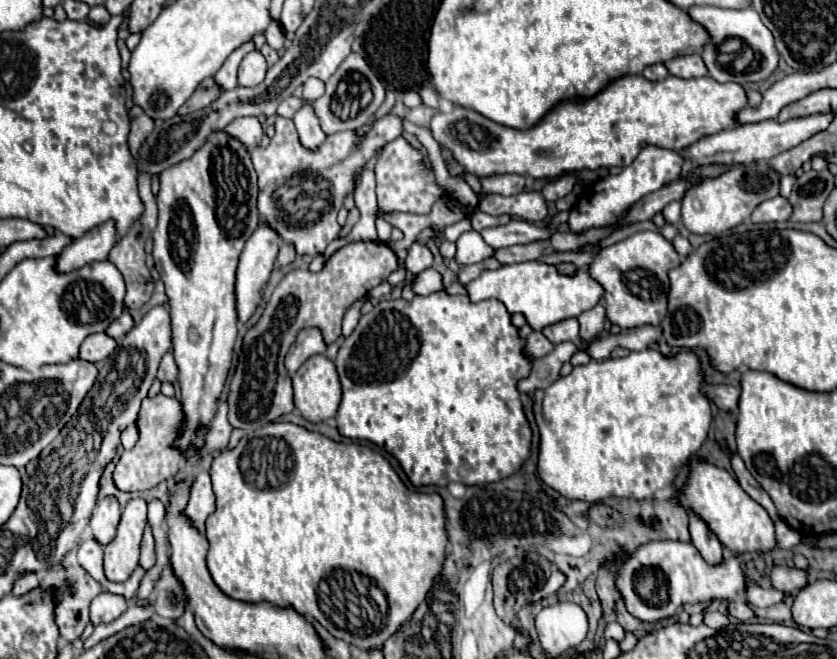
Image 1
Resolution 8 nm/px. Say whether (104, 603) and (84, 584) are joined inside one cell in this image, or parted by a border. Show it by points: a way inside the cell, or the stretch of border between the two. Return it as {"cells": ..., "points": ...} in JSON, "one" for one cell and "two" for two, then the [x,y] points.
{"cells":"two","points":[[90,622],[89,610],[91,607],[91,602],[100,593],[103,592]]}

